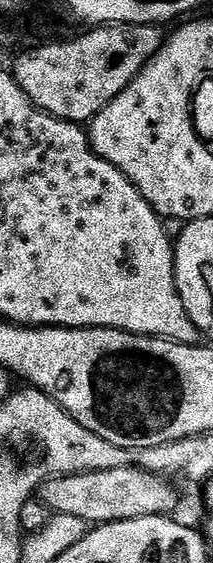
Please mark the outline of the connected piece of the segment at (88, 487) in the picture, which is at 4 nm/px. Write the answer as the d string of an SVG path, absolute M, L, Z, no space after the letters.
M112 468L98 472L76 472L70 476L53 476L39 487L41 505L50 513L70 515L84 520L86 525L116 524L122 520L134 520L140 516L169 516L177 508L177 492L164 476L144 472L141 468Z

